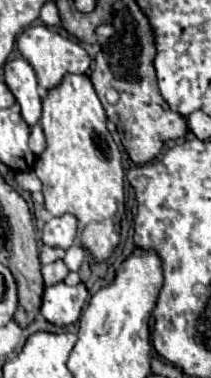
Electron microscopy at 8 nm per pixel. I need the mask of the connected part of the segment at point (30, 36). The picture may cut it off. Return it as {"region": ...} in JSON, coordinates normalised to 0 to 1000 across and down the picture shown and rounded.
{"region":[[[218,66],[123,71],[85,93],[76,124],[104,140],[104,151],[152,172],[171,209],[180,209],[180,225],[209,235],[265,230],[294,214],[294,198],[313,198],[313,193],[408,193],[427,177],[427,151],[370,114],[341,114],[313,98],[294,98],[284,87],[237,82]]]}

